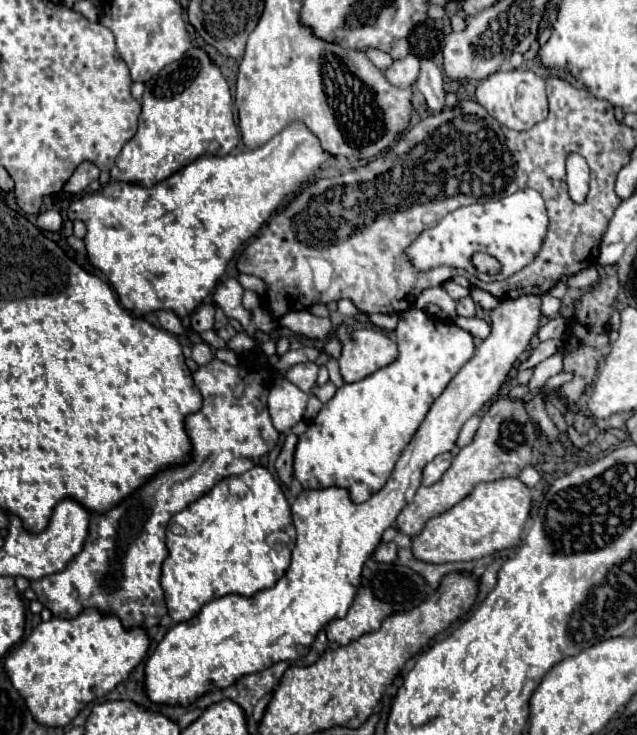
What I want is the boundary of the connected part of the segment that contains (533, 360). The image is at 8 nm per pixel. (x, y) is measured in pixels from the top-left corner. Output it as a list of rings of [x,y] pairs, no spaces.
[[[546,340],[546,342],[540,342],[540,344],[538,344],[538,348],[530,354],[530,358],[528,358],[528,360],[524,360],[524,362],[518,366],[518,370],[534,368],[534,366],[536,366],[536,364],[540,364],[542,360],[546,360],[546,358],[550,358],[554,352],[558,352],[558,346],[562,346],[562,342],[560,342],[560,340]]]

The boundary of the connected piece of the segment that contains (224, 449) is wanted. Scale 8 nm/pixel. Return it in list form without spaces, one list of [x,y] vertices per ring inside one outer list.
[[[262,356],[260,362],[252,362],[246,366],[230,366],[224,362],[210,362],[206,366],[200,366],[198,372],[194,372],[196,388],[204,396],[204,406],[200,412],[190,414],[186,418],[186,432],[192,440],[192,460],[184,466],[158,472],[150,482],[146,482],[142,488],[138,488],[132,496],[128,496],[122,504],[112,508],[106,514],[90,514],[90,528],[84,542],[84,550],[74,556],[74,560],[66,566],[66,570],[44,576],[36,582],[30,582],[30,588],[34,588],[38,602],[52,612],[56,618],[76,618],[80,610],[96,608],[104,616],[116,616],[124,628],[152,628],[160,622],[160,618],[166,614],[166,602],[164,592],[160,586],[160,568],[164,558],[168,556],[166,550],[166,526],[170,518],[184,510],[188,504],[204,496],[212,486],[228,476],[240,476],[252,466],[260,462],[260,456],[268,454],[276,442],[278,442],[278,430],[272,426],[266,396],[268,396],[268,380],[270,370],[264,368],[266,358]]]

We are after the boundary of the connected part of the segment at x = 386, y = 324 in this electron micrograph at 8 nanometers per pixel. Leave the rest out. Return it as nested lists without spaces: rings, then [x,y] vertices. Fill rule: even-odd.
[[[386,314],[384,318],[374,316],[374,318],[372,318],[372,322],[374,322],[376,326],[380,326],[380,328],[384,328],[384,330],[392,332],[392,330],[396,328],[396,324],[398,324],[398,316],[396,316],[396,314]]]

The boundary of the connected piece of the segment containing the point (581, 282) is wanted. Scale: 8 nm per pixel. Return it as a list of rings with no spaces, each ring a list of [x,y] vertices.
[[[586,268],[586,270],[582,270],[582,272],[574,274],[574,276],[570,276],[570,278],[568,278],[568,286],[570,286],[570,288],[592,286],[592,284],[596,282],[596,278],[598,278],[598,272],[596,272],[594,268]]]

